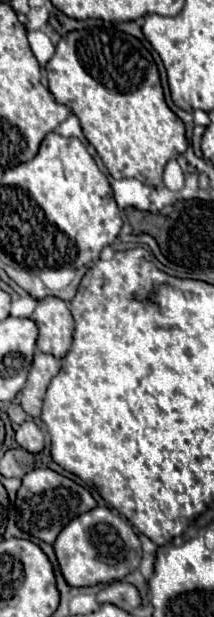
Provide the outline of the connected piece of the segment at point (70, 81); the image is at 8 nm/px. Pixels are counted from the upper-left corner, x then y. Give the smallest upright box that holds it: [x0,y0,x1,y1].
[45,26,187,186]

